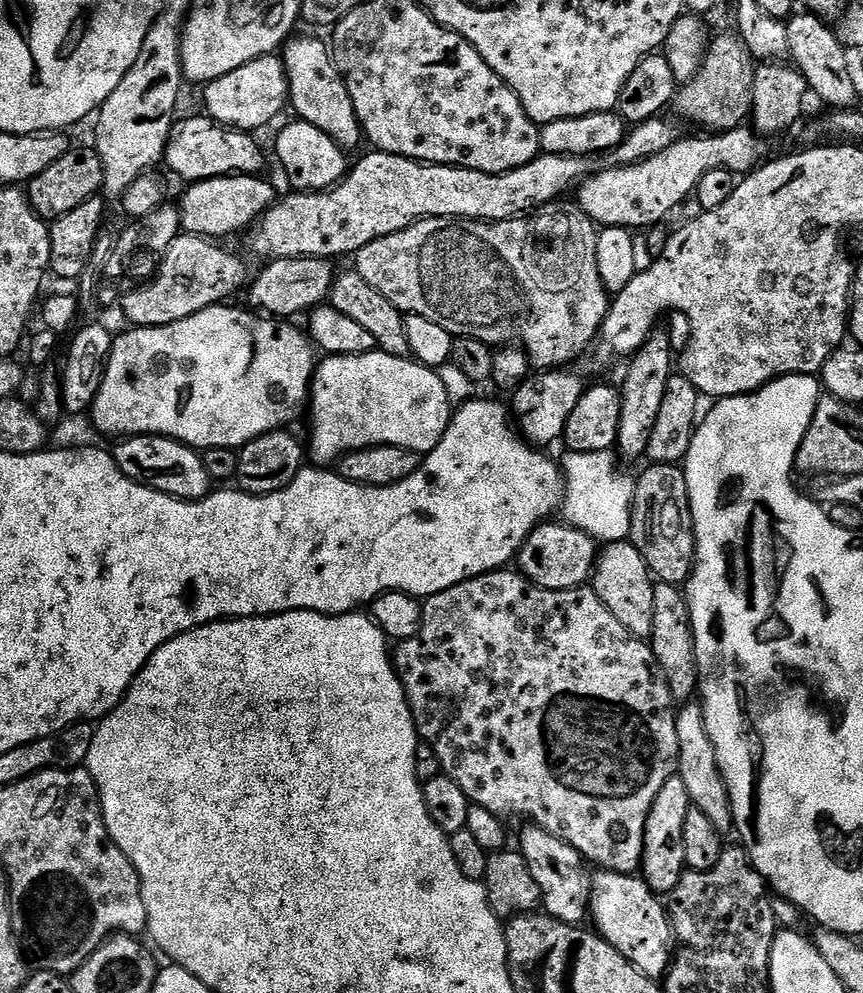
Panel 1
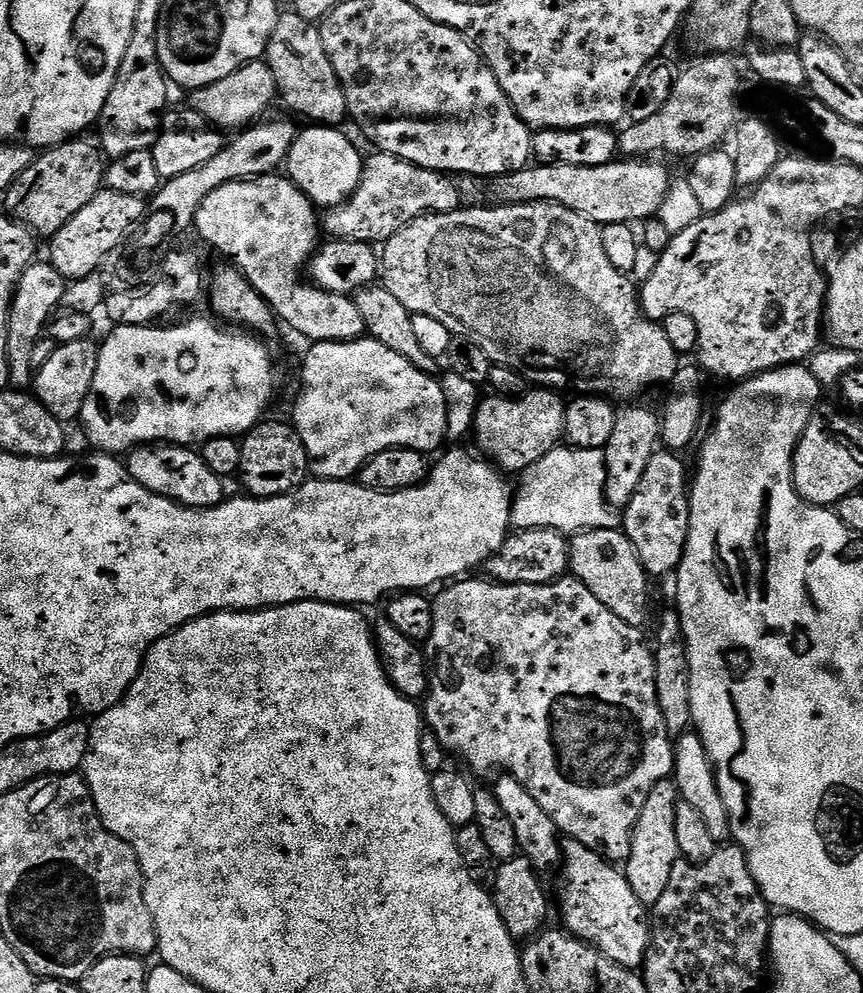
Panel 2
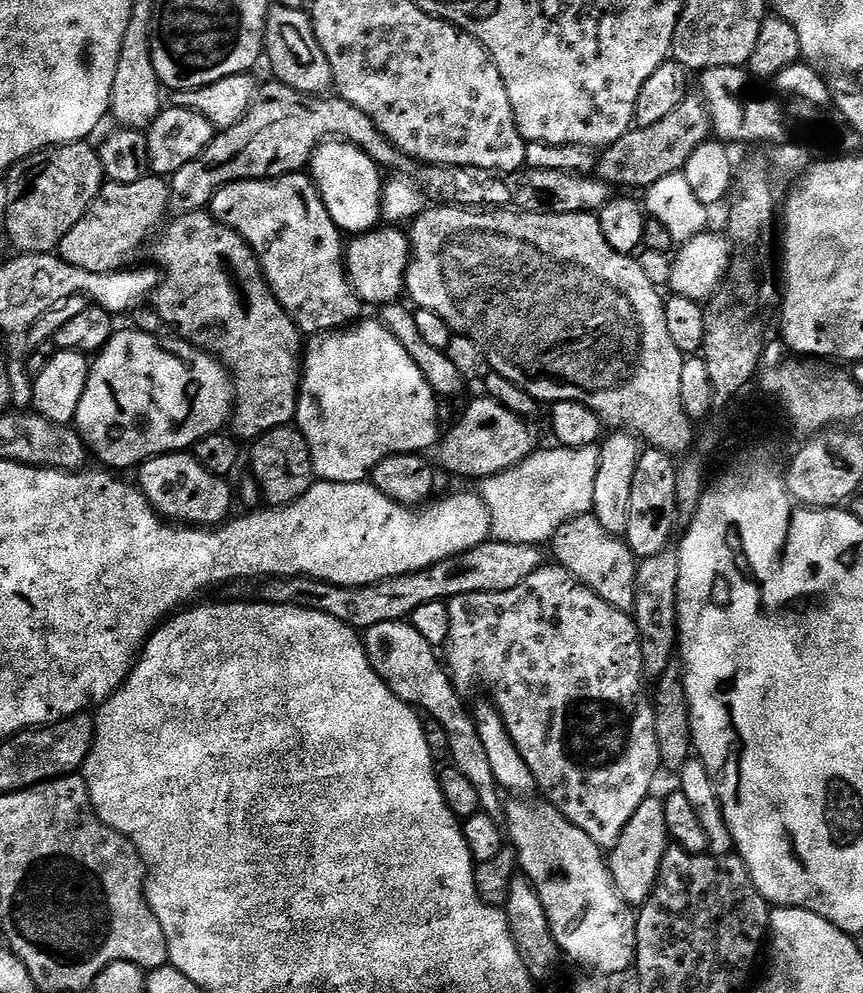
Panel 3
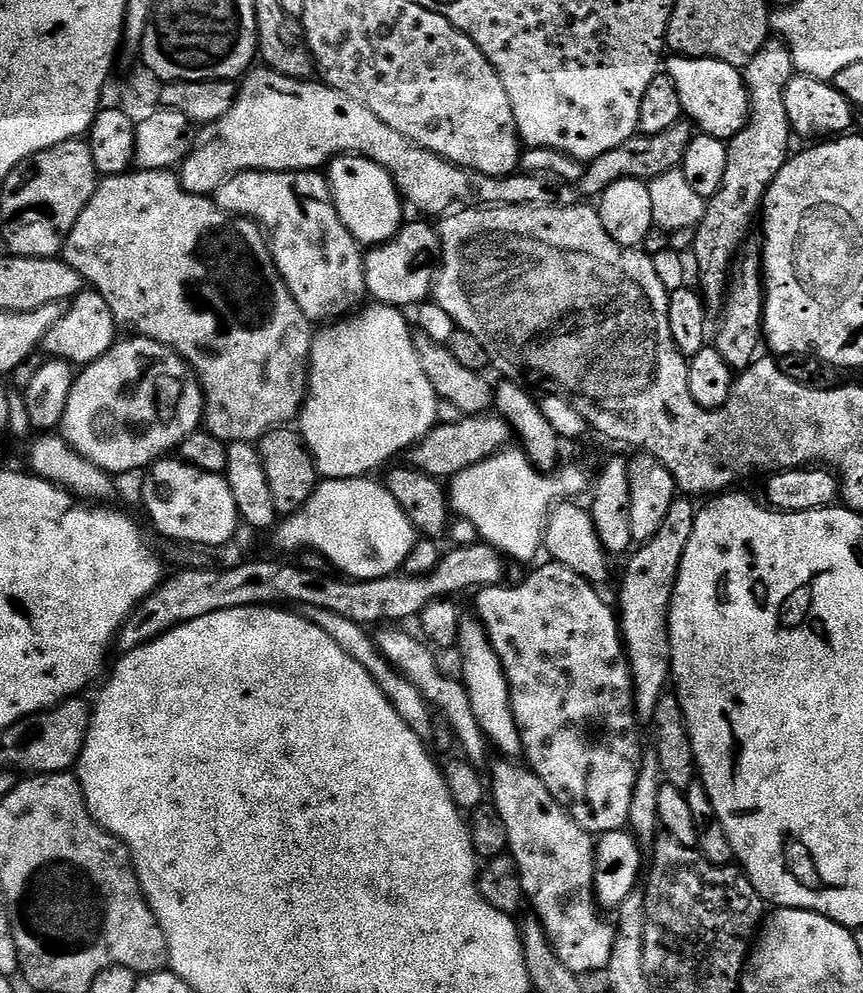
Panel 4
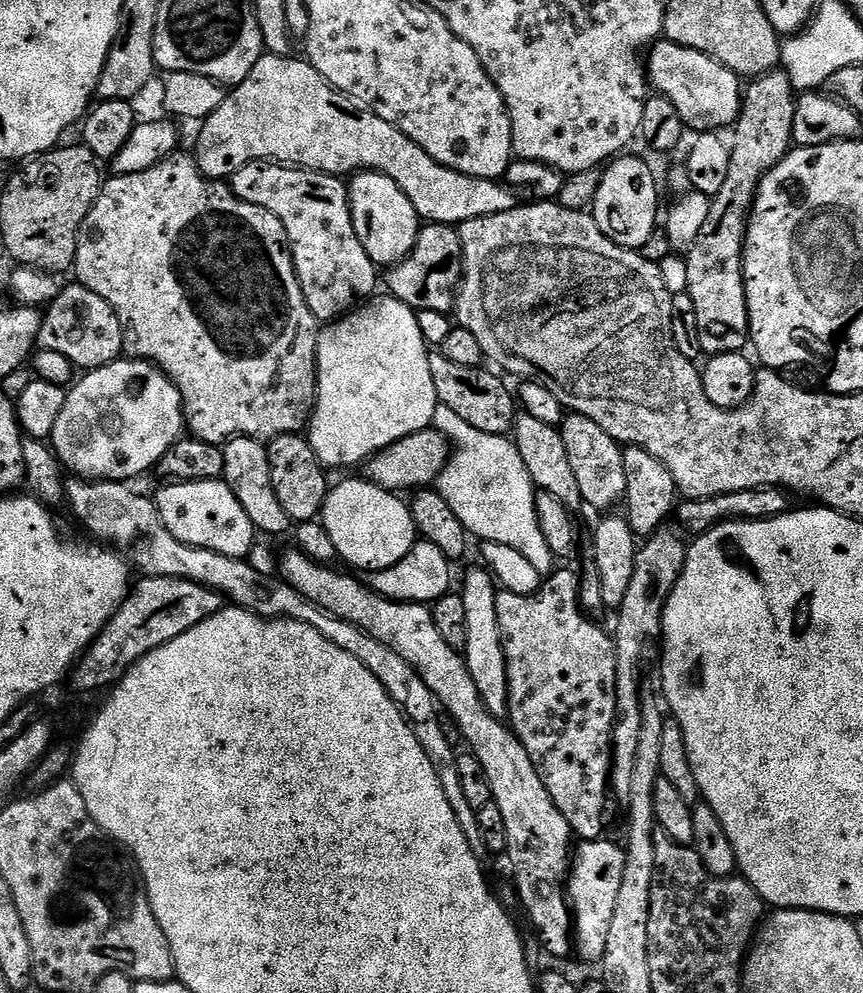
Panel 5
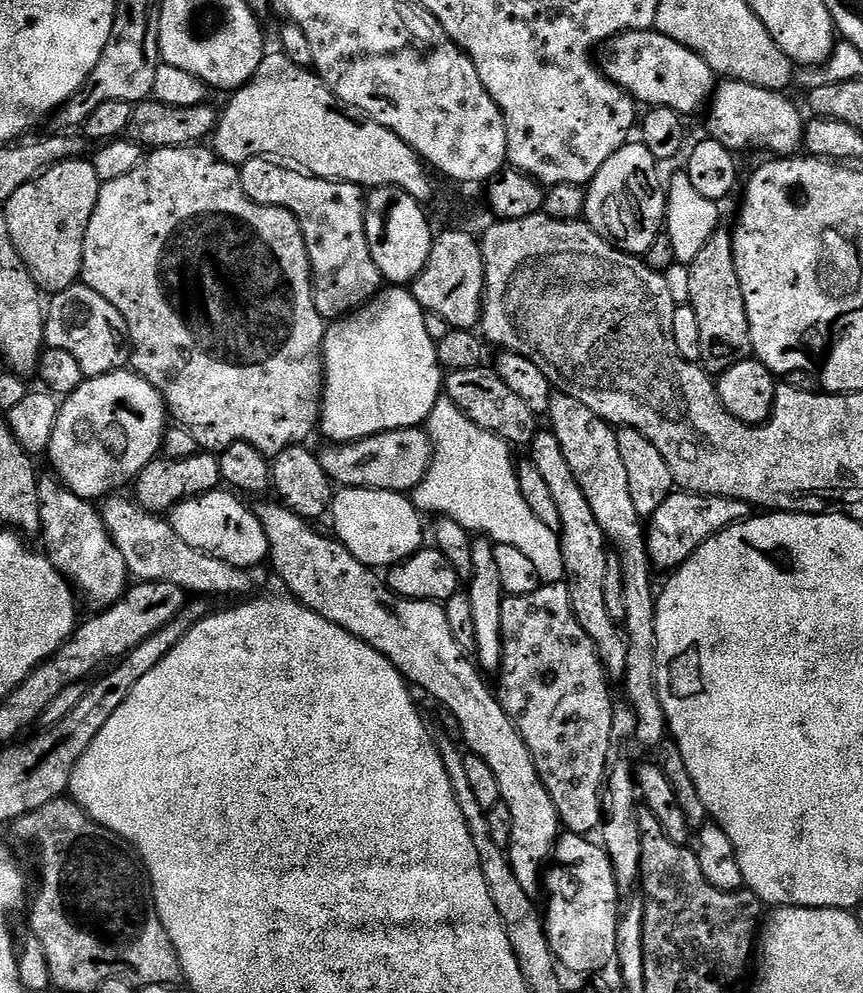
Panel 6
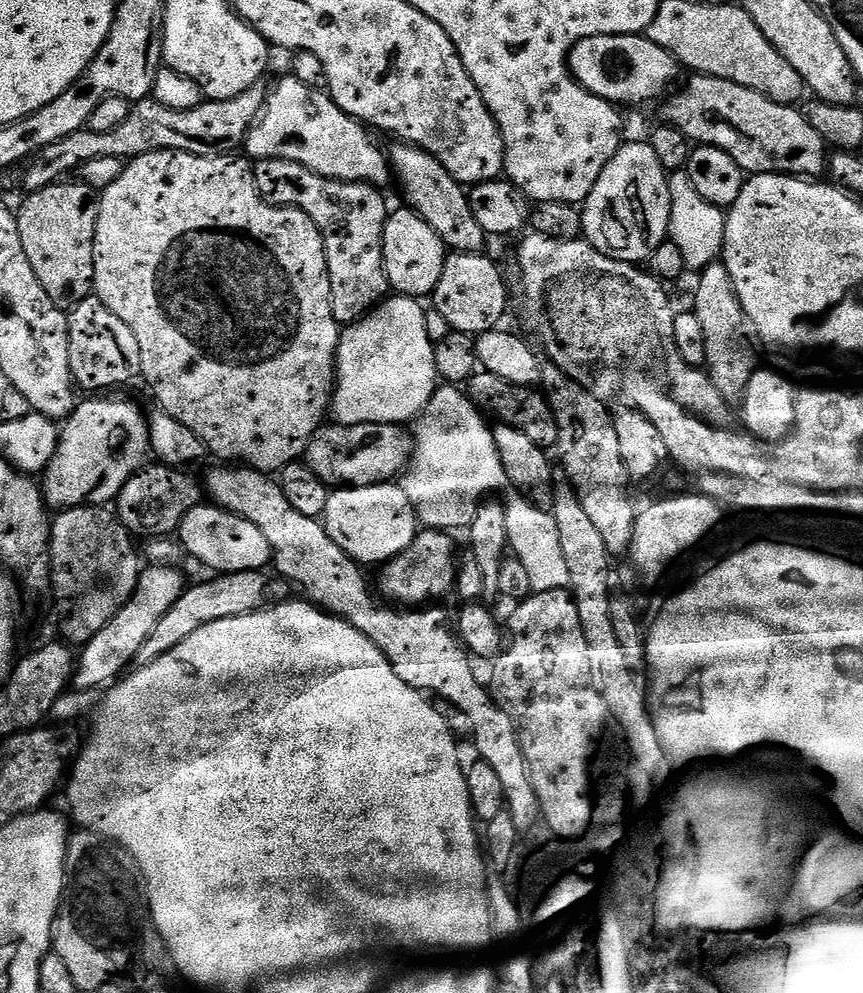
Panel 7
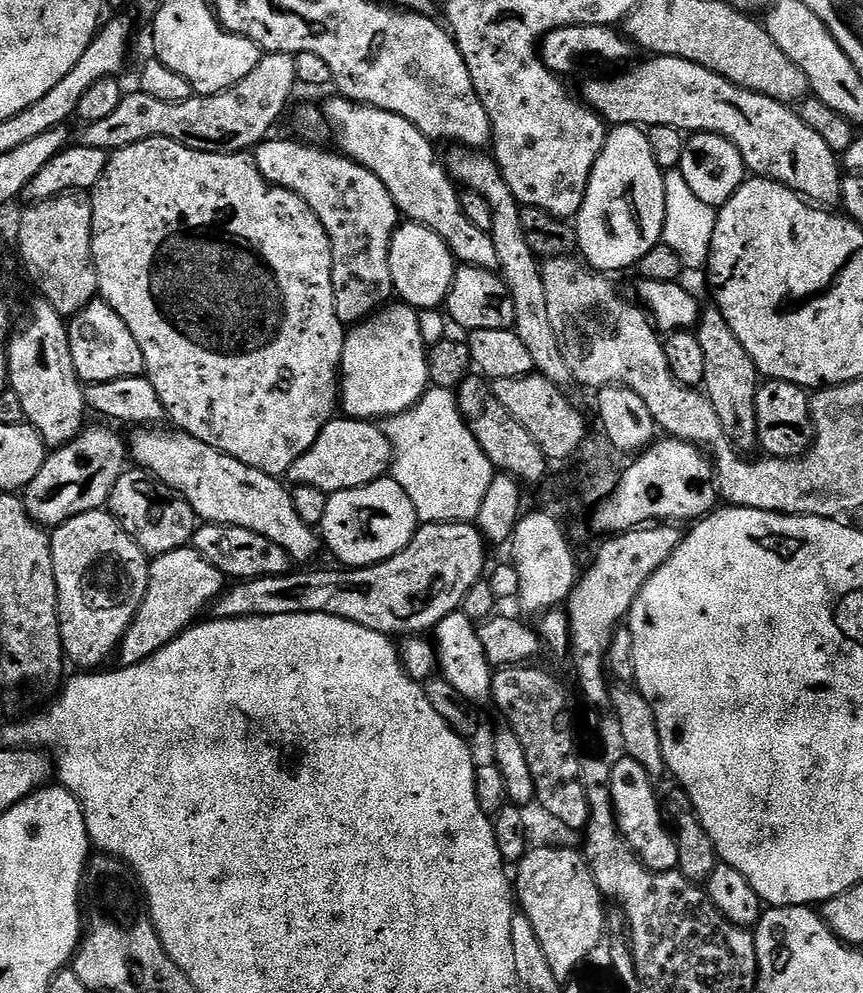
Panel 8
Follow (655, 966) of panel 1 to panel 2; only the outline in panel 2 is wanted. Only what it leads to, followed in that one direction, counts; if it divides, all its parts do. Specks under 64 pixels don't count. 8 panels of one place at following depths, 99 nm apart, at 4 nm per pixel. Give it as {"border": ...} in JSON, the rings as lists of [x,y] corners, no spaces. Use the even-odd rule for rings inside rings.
{"border":[[[565,839],[562,844],[564,889],[560,892],[563,927],[573,936],[597,948],[606,958],[623,968],[639,969],[652,942],[650,912],[630,890],[630,882],[615,863],[609,862],[582,842]]]}

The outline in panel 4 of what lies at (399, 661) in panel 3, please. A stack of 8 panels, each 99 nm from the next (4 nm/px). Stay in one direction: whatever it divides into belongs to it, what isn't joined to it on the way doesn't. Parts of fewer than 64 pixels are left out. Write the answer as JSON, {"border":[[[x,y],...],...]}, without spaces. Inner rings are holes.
{"border":[[[388,626],[377,631],[374,639],[378,650],[393,666],[400,669],[402,675],[410,678],[410,682],[414,682],[414,686],[418,686],[419,692],[429,705],[432,705],[447,718],[455,732],[461,751],[464,750],[465,759],[471,761],[476,767],[485,767],[488,752],[490,753],[490,745],[474,715],[474,708],[470,703],[469,695],[466,694],[463,683],[459,679],[454,680],[446,676],[440,670],[434,656],[436,655],[435,651],[419,635],[416,635],[417,637],[411,636],[410,633],[403,632],[402,629],[403,627],[400,626]]]}

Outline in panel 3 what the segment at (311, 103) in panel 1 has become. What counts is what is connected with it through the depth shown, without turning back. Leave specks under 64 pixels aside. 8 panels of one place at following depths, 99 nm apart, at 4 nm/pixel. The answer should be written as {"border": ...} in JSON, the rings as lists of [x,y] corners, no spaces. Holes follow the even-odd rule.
{"border":[[[279,2],[273,3],[268,10],[268,30],[264,34],[264,51],[266,64],[268,60],[273,74],[276,75],[273,77],[279,83],[298,90],[303,96],[323,97],[333,91],[330,62],[326,62],[326,54],[322,54],[322,46],[318,46],[312,17],[307,11],[284,8]]]}

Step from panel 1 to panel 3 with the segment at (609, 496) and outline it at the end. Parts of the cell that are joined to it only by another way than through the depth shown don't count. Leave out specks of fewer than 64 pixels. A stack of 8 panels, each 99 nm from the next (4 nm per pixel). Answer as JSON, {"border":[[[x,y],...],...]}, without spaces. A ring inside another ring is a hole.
{"border":[[[541,447],[518,466],[479,481],[478,494],[488,508],[492,519],[492,536],[495,539],[544,546],[566,521],[592,512],[599,447],[551,447]]]}

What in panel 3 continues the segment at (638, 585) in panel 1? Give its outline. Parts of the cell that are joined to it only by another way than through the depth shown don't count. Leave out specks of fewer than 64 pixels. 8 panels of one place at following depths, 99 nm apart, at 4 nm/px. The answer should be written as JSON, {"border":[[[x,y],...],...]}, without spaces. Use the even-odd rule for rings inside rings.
{"border":[[[589,514],[575,516],[566,521],[550,541],[550,552],[554,555],[555,563],[565,568],[578,582],[582,582],[602,602],[614,606],[614,610],[631,613],[634,606],[634,590],[636,589],[636,566],[638,558],[628,549],[627,539],[615,536],[598,522],[598,518]]]}

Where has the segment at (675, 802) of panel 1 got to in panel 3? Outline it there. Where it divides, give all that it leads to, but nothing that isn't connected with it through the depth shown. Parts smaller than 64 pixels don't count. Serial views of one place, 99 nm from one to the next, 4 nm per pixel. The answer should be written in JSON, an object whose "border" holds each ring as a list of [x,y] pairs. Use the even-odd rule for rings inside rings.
{"border":[[[649,798],[638,806],[634,818],[626,822],[618,842],[610,850],[607,857],[608,869],[614,878],[614,886],[620,897],[629,906],[643,906],[650,898],[654,886],[660,877],[662,858],[670,847],[670,837],[666,826],[663,799]]]}

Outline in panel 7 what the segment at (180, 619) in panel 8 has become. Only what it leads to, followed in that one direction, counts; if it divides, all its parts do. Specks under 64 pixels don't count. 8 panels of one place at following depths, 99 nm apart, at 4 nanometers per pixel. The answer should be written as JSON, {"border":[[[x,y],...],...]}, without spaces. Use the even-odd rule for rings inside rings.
{"border":[[[157,564],[141,571],[138,586],[132,597],[122,606],[122,610],[118,610],[118,614],[114,614],[114,618],[110,618],[110,622],[106,622],[106,626],[102,626],[102,630],[98,630],[98,634],[94,634],[94,638],[90,638],[88,643],[79,649],[70,681],[71,687],[77,693],[85,694],[84,692],[92,692],[100,687],[103,689],[125,675],[126,669],[135,661],[138,650],[142,650],[146,638],[150,638],[154,626],[158,626],[162,616],[183,594],[186,579],[184,580],[180,571],[176,566],[163,568]]]}

